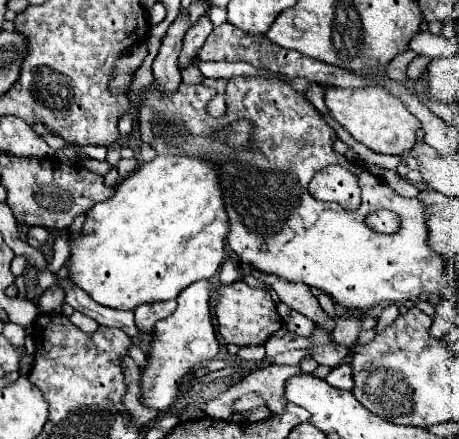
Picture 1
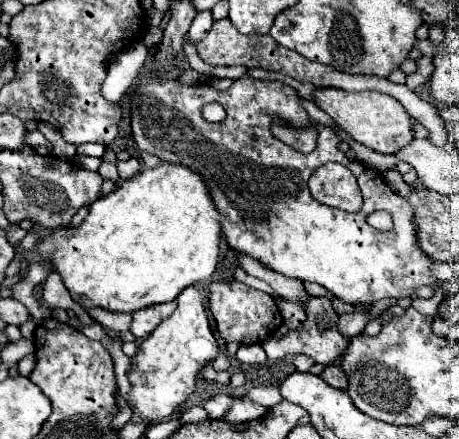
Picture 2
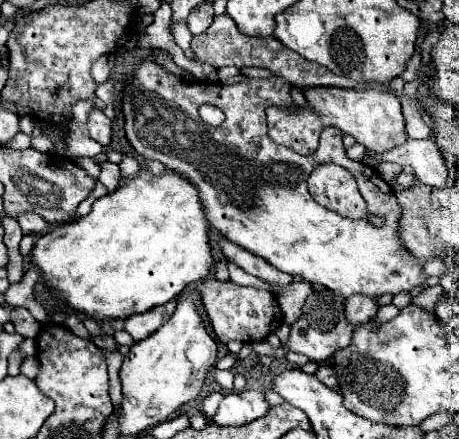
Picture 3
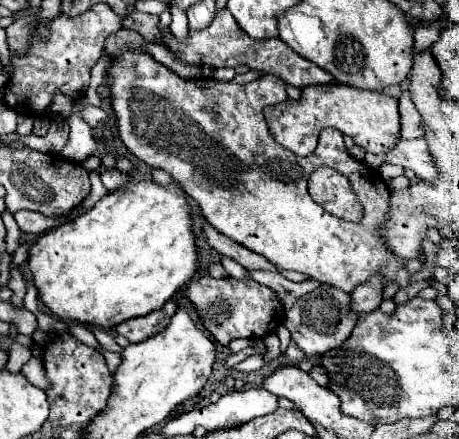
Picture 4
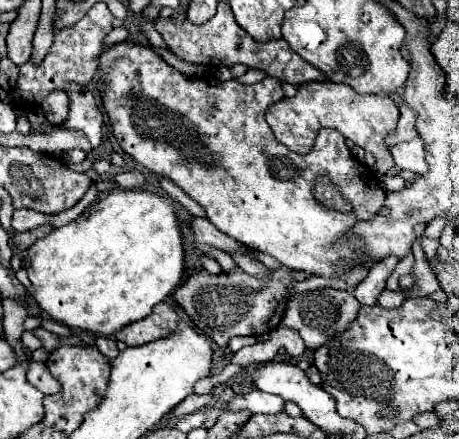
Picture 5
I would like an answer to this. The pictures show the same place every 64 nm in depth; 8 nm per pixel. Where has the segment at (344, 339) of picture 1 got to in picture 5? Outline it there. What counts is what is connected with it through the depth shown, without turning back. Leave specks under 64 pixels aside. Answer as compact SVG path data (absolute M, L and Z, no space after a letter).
M386 256L378 264L372 264L368 276L354 288L354 296L362 306L374 306L378 302L378 296L384 290L384 284L392 270L396 268L398 258L396 256Z

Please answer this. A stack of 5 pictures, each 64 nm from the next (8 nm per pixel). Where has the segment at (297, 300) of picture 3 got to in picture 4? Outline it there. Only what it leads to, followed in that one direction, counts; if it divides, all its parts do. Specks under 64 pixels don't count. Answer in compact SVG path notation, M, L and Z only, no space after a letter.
M252 270L250 276L252 276L256 282L272 288L272 290L278 294L278 298L280 298L280 302L284 304L286 310L288 310L292 304L296 304L296 300L298 300L300 296L304 296L306 292L310 292L310 290L314 290L314 288L320 286L320 282L316 282L316 280L304 280L304 282L298 282L298 284L296 284L296 282L286 280L284 276L276 274L276 272L258 272L258 270Z

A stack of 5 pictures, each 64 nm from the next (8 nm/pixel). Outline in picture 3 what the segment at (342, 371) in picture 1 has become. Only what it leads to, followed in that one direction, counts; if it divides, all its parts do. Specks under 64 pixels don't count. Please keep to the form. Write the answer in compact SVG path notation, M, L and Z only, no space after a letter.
M330 364L320 366L318 372L316 372L316 378L320 378L320 382L330 386L330 388L338 388L338 378L336 378L336 372L334 372L334 368Z

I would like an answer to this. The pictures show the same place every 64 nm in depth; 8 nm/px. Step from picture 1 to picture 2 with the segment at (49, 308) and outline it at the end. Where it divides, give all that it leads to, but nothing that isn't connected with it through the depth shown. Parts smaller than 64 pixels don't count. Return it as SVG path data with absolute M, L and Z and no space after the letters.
M52 271L46 278L43 285L43 299L45 304L52 310L57 308L73 310L78 314L78 319L84 325L90 325L94 322L85 309L71 298L61 276L55 271Z

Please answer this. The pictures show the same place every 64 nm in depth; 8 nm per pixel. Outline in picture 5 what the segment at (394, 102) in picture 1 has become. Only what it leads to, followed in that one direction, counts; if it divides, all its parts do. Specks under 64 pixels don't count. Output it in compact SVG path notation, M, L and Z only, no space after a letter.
M330 80L324 82L308 82L298 88L294 98L284 98L272 104L266 112L266 122L270 124L278 142L294 150L296 154L306 154L314 146L314 138L322 128L334 128L344 138L352 140L356 146L374 154L376 158L376 176L384 176L388 168L392 168L390 148L386 146L386 138L394 134L398 122L398 106L390 96L380 94L358 94L356 90L336 84Z

